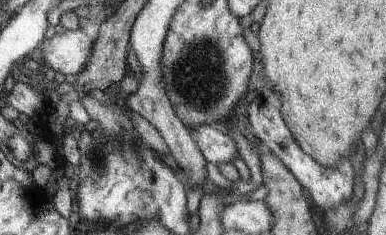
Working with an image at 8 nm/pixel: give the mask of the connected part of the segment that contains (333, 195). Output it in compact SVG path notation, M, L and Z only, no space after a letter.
M265 90L263 94L259 94L252 100L248 109L248 119L254 135L261 142L265 142L271 152L278 159L281 159L281 162L297 178L301 186L304 186L305 190L309 192L309 198L319 208L323 208L324 212L345 204L353 196L353 190L355 190L353 188L355 186L355 174L351 162L347 158L339 158L337 166L321 166L309 154L305 154L305 150L302 150L296 138L293 138L293 134L281 114L281 105L281 98L273 90Z

